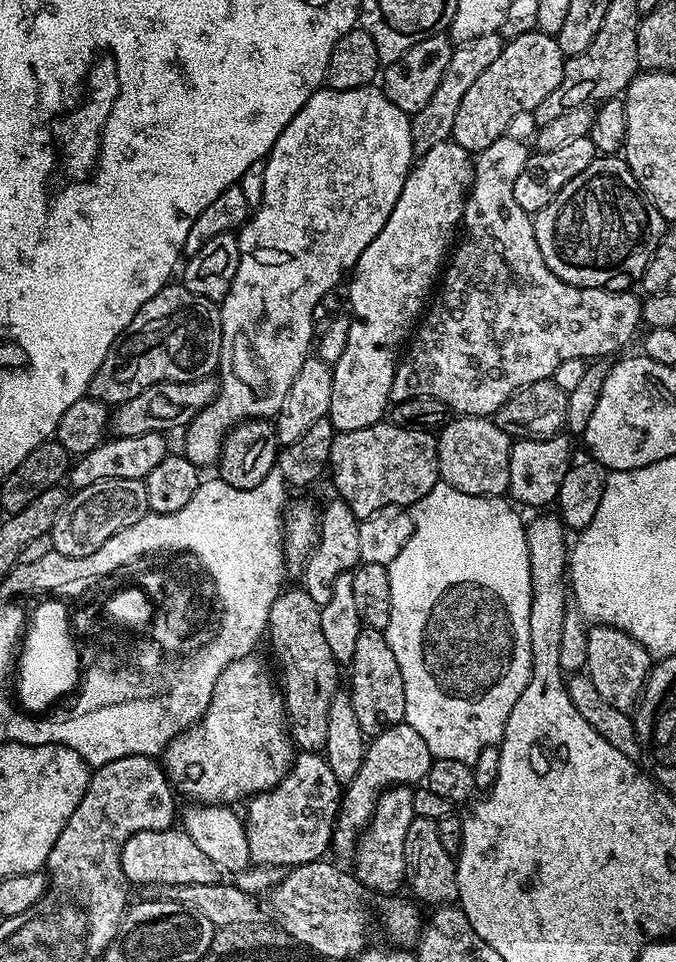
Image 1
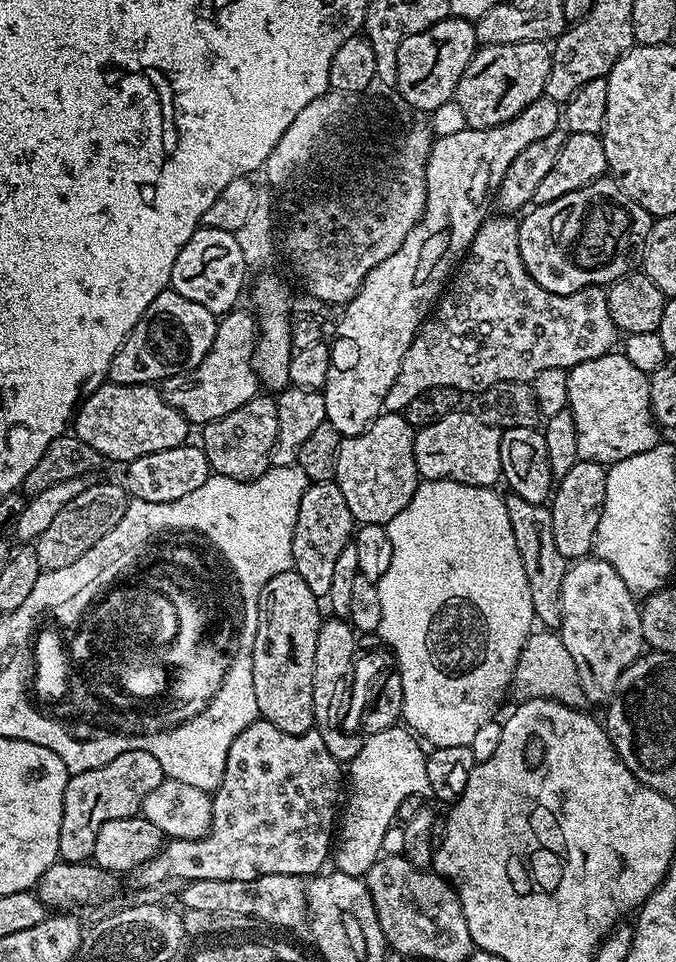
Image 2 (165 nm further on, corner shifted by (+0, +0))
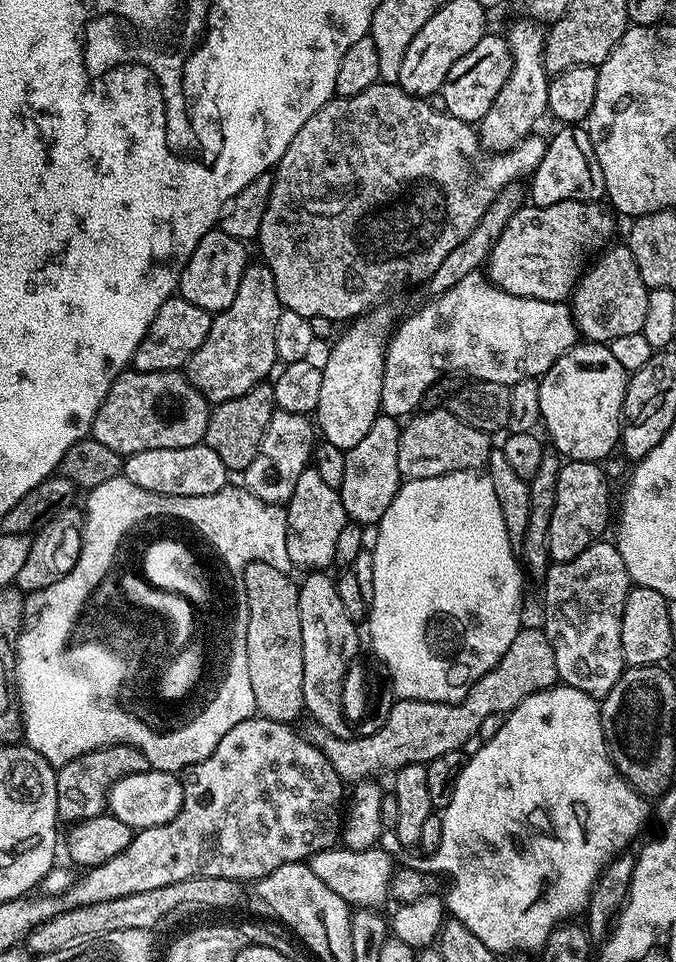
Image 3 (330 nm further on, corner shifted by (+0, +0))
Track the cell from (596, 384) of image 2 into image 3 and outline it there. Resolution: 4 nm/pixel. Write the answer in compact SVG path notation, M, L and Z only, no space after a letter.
M580 342L575 348L569 350L566 354L562 354L562 358L558 358L558 362L554 362L554 366L550 366L550 370L539 377L538 383L540 386L540 418L543 427L548 427L548 432L552 435L552 445L555 451L561 457L568 460L590 460L593 462L604 462L604 459L611 454L612 451L617 451L618 445L622 440L622 417L624 414L624 395L628 392L629 373L624 371L622 365L614 359L611 347L604 342Z

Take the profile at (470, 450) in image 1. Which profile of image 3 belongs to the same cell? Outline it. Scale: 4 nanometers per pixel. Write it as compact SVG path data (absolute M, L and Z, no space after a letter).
M447 407L432 412L421 411L401 427L398 442L398 470L404 480L417 480L427 476L441 476L451 472L475 472L487 465L494 451L489 433L466 426Z

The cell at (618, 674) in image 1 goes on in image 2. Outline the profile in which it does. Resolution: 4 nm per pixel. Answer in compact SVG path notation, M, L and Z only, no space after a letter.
M585 558L569 563L566 578L562 578L562 622L558 635L574 658L574 666L578 670L578 678L582 682L582 690L588 695L593 705L603 705L611 700L624 671L631 666L645 651L646 645L642 634L642 618L637 597L622 582L618 570L610 566L610 562L599 558Z

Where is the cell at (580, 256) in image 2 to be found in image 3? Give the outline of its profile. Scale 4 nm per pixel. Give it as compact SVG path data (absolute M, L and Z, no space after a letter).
M567 200L558 202L554 206L542 206L541 208L521 206L508 219L502 234L492 247L492 254L486 261L492 270L490 278L493 283L499 285L500 288L505 288L507 292L515 296L529 296L535 300L567 301L573 295L583 275L586 266L584 256L594 252L603 253L613 243L611 240L612 235L616 232L615 219L617 220L617 217L603 203L586 200Z

